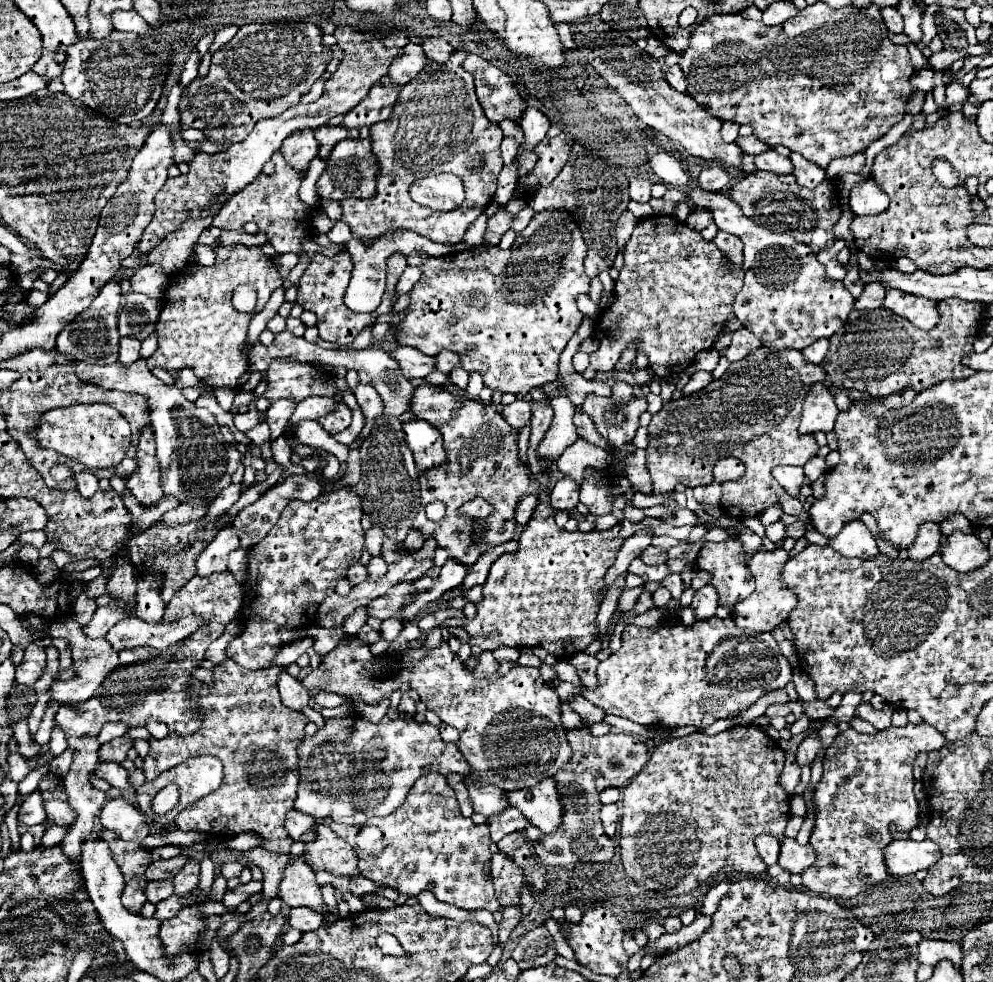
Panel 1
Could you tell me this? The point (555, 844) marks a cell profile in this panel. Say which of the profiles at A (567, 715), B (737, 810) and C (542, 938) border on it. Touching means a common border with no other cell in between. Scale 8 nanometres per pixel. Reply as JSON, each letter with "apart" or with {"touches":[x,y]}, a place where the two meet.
{"A":{"touches":[575,728]},"B":{"touches":[639,772]},"C":"apart"}

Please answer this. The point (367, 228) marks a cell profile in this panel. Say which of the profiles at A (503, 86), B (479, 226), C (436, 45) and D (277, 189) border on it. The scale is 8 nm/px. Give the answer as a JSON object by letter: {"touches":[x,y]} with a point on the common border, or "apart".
{"A":{"touches":[471,75]},"B":{"touches":[470,225]},"C":{"touches":[448,57]},"D":"apart"}

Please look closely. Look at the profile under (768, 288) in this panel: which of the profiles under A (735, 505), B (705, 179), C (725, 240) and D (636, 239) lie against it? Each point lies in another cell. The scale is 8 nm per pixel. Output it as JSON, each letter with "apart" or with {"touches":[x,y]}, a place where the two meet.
{"A":{"touches":[781,348]},"B":{"touches":[707,188]},"C":{"touches":[740,240]},"D":{"touches":[738,291]}}

